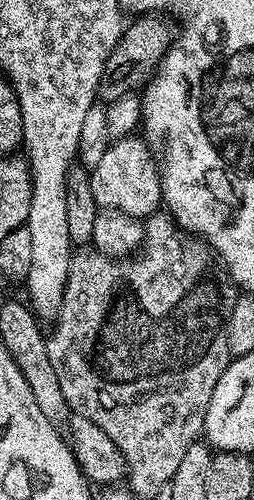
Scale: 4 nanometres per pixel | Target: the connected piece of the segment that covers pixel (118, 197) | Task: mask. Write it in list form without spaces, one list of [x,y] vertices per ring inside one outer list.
[[[136,134],[125,135],[110,142],[107,153],[103,153],[103,158],[99,160],[99,165],[89,171],[91,193],[98,208],[121,211],[133,219],[144,220],[162,206],[161,172],[158,160],[153,160],[152,149],[154,150],[144,138]]]

